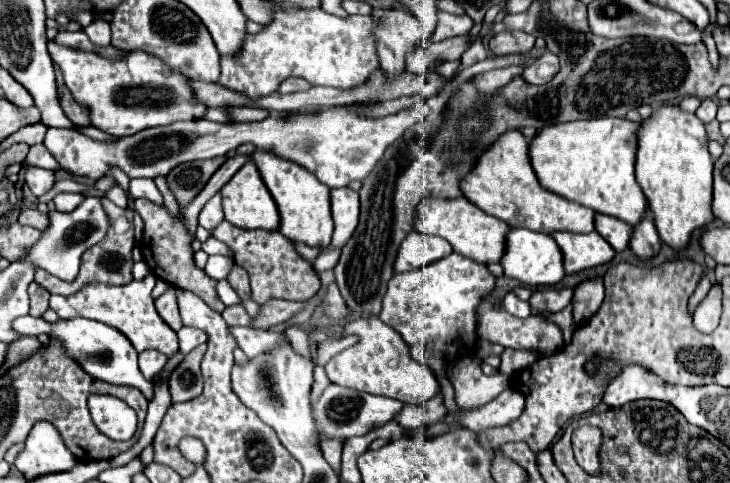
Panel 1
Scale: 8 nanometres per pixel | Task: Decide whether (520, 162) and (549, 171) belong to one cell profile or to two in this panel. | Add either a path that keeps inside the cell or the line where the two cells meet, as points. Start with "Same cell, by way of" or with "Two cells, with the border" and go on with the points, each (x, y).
Two cells, with the border (530, 141), (529, 156), (541, 186), (553, 194), (558, 194), (563, 198), (567, 198), (567, 200), (581, 204), (581, 206), (586, 206), (596, 213)

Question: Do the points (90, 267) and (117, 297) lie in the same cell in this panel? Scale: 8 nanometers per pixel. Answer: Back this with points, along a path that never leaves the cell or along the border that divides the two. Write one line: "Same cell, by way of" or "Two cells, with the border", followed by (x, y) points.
Two cells, with the border (52, 295), (70, 296), (82, 291), (84, 287), (87, 287), (89, 284), (92, 283), (116, 285), (132, 282), (134, 279)

